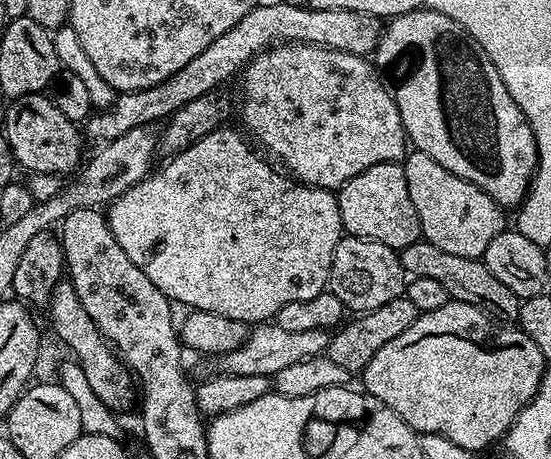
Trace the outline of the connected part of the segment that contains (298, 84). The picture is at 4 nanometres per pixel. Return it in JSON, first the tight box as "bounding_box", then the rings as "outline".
{"bounding_box":[241,42,408,191],"outline":[[[309,42],[273,46],[256,54],[241,71],[242,129],[252,139],[255,137],[254,141],[295,181],[338,191],[340,186],[353,180],[357,172],[365,172],[365,168],[382,162],[402,163],[408,153],[407,133],[401,124],[401,112],[397,112],[395,95],[388,83],[379,79],[378,73],[380,71],[362,54],[337,52]]]}

